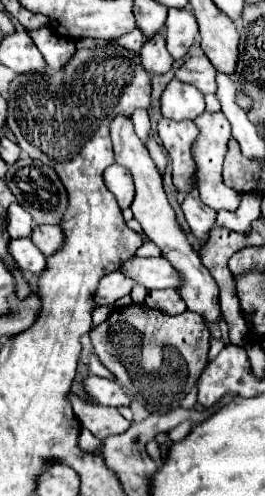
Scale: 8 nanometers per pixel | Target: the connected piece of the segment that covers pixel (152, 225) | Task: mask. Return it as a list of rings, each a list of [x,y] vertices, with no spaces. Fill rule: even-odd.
[[[123,115],[115,117],[115,121],[111,123],[111,139],[113,139],[113,149],[115,149],[115,161],[119,165],[123,165],[135,181],[135,199],[131,203],[131,211],[133,211],[135,219],[143,227],[143,233],[161,249],[161,257],[165,257],[169,263],[173,263],[173,267],[177,267],[177,273],[181,275],[181,279],[185,279],[185,283],[181,283],[181,291],[179,291],[181,299],[185,299],[187,309],[201,313],[207,321],[211,321],[211,323],[219,321],[219,315],[221,315],[219,313],[219,287],[217,287],[215,279],[211,277],[211,273],[201,265],[199,255],[195,253],[195,249],[191,247],[191,243],[187,239],[187,233],[177,223],[175,211],[171,209],[167,195],[163,191],[163,183],[157,173],[157,167],[155,167],[153,159],[149,157],[149,151],[143,147],[143,143],[135,135],[133,123]]]

